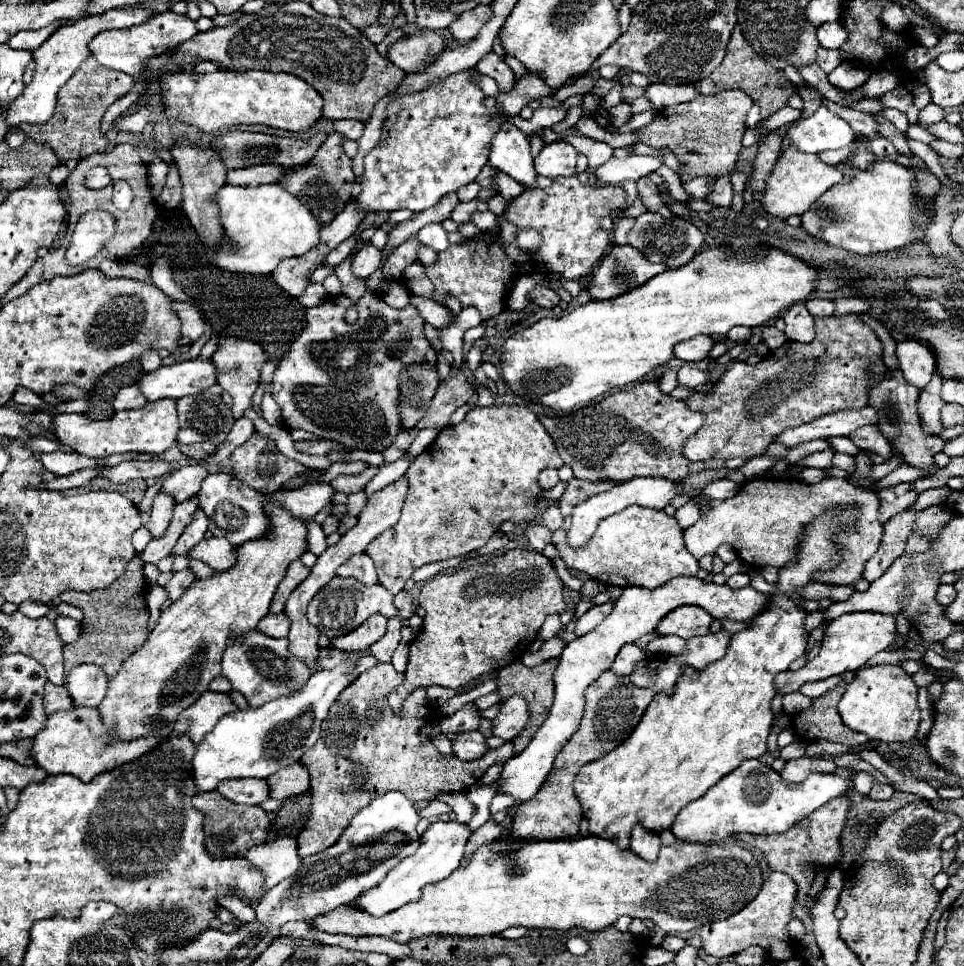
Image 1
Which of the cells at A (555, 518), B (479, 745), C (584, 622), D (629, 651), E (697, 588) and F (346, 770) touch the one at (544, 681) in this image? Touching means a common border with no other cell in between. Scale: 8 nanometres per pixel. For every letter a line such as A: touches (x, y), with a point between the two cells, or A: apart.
A: apart
B: apart
C: apart
D: apart
E: touches (548, 710)
F: touches (514, 747)

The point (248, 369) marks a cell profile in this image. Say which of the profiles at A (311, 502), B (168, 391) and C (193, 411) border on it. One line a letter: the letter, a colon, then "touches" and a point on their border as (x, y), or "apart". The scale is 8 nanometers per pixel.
A: apart
B: touches (217, 369)
C: touches (232, 414)

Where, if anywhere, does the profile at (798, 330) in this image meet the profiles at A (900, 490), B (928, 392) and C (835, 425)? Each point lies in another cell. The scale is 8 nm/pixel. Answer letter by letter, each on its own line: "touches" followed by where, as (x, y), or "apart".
A: apart
B: apart
C: apart

